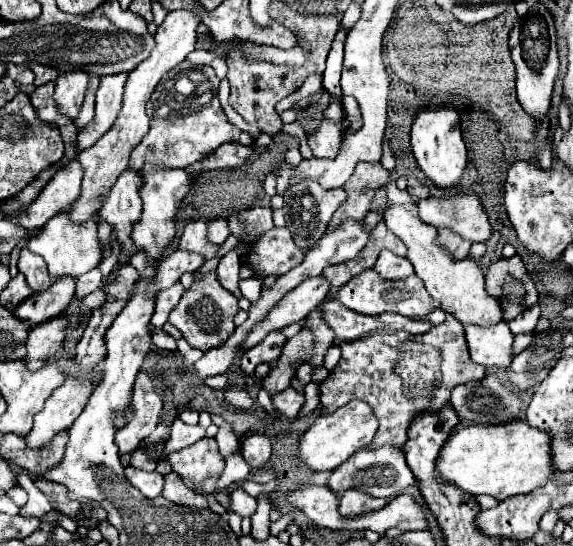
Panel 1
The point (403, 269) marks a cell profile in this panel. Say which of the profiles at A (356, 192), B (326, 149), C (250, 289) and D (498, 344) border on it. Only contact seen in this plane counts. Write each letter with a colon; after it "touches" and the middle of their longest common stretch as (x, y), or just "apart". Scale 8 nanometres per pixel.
A: apart
B: apart
C: apart
D: apart

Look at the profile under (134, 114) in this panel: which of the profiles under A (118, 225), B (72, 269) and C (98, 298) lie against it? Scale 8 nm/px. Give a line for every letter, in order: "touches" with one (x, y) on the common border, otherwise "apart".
A: touches (110, 188)
B: touches (81, 220)
C: apart

